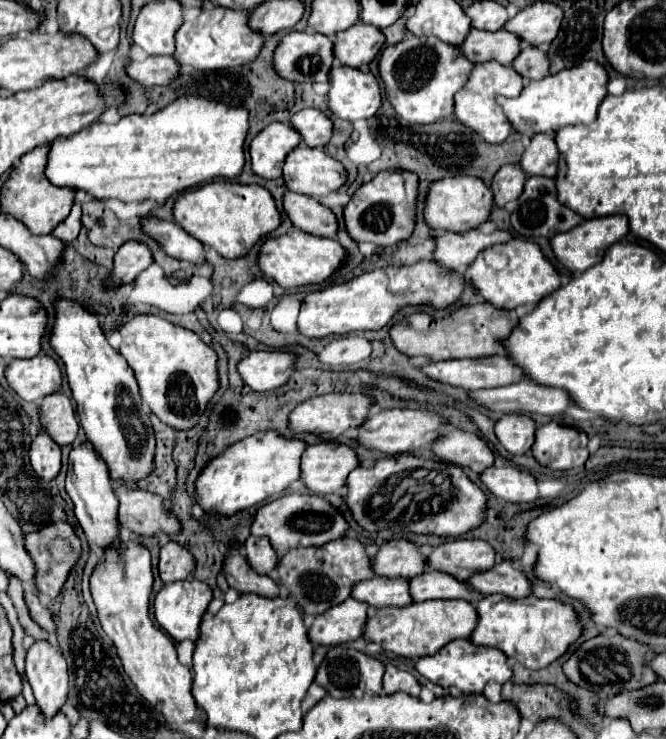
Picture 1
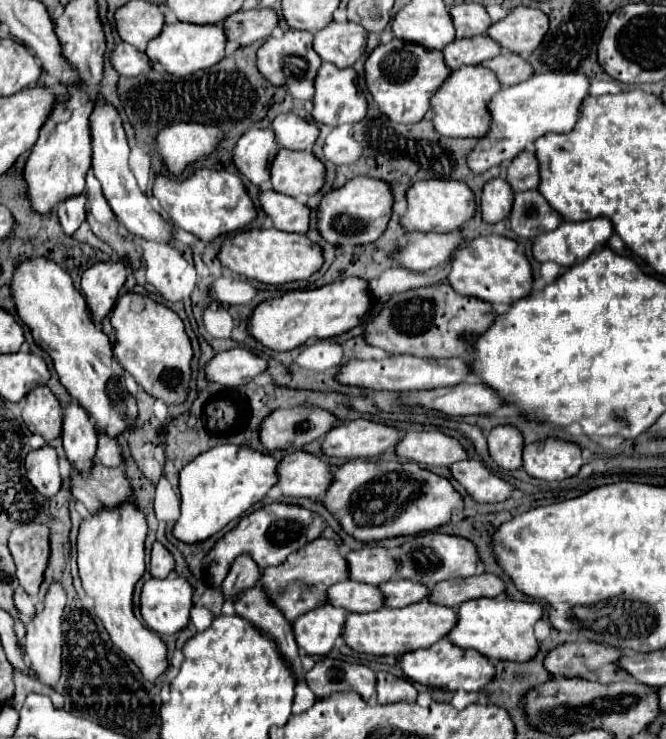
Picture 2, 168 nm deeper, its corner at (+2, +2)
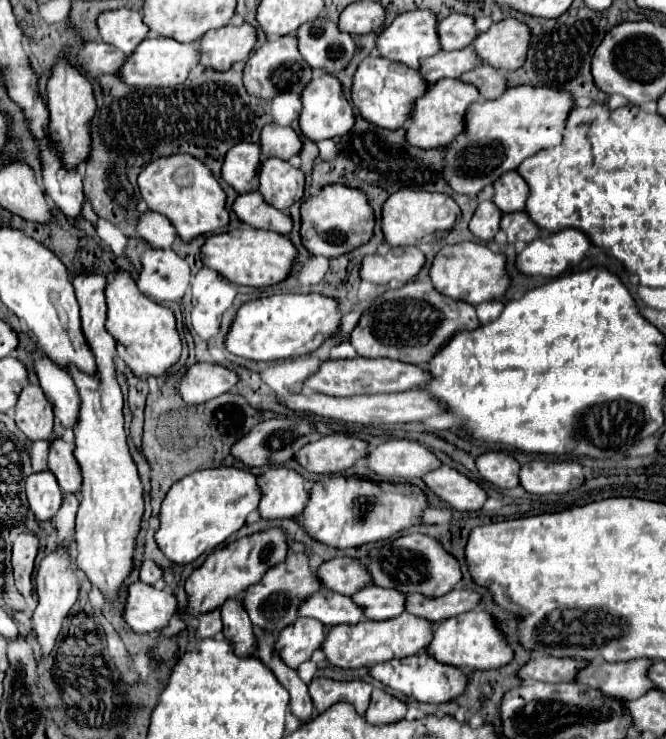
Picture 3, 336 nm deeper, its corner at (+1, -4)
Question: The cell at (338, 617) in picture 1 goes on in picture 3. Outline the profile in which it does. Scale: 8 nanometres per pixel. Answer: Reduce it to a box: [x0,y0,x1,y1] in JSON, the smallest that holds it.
[274,618,324,668]

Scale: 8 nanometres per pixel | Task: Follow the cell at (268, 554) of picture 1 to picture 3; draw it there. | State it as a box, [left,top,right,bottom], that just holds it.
[222,600,254,656]

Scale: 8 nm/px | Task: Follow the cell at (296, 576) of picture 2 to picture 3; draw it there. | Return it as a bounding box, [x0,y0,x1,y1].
[240,554,320,632]

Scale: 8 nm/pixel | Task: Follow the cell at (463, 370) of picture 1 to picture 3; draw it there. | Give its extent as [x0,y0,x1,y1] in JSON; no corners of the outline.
[304,358,430,396]

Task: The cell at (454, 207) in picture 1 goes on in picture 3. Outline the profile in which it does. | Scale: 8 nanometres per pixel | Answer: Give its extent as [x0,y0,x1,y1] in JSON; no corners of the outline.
[382,188,460,246]

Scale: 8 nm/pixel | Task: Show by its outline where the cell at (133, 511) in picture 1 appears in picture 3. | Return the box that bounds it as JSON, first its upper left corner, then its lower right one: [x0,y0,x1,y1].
[48,438,82,494]

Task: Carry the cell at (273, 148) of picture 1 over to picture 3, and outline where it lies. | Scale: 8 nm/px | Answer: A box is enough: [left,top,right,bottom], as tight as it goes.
[222,142,260,194]

